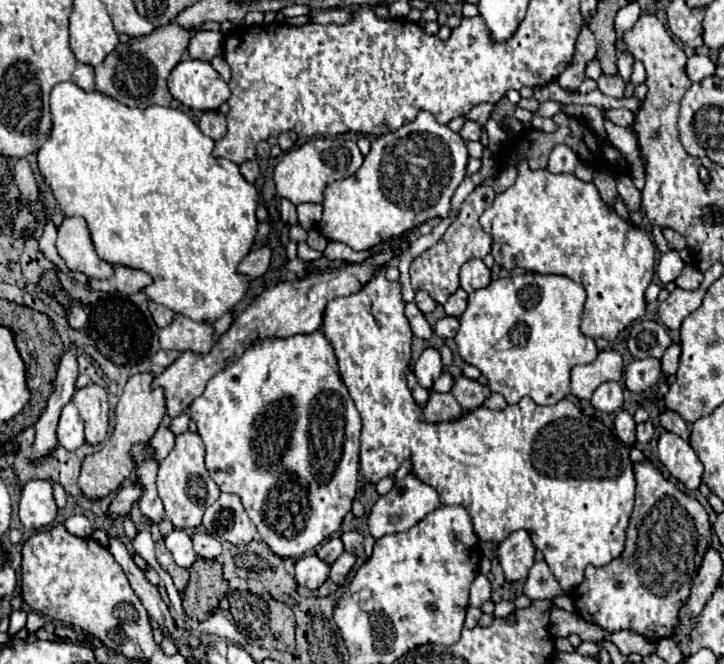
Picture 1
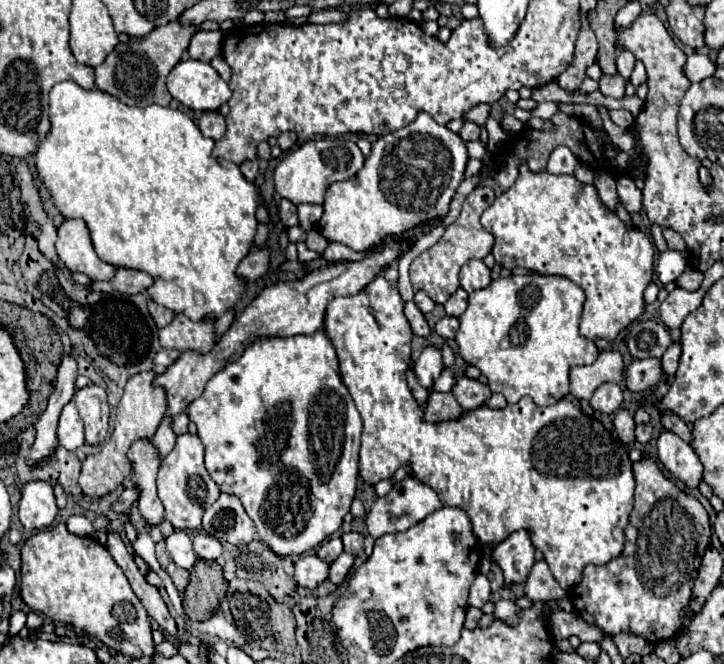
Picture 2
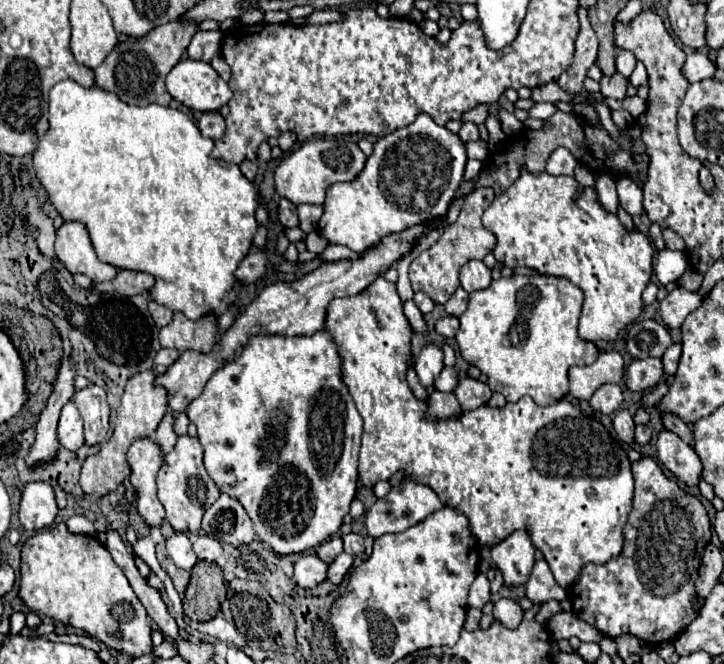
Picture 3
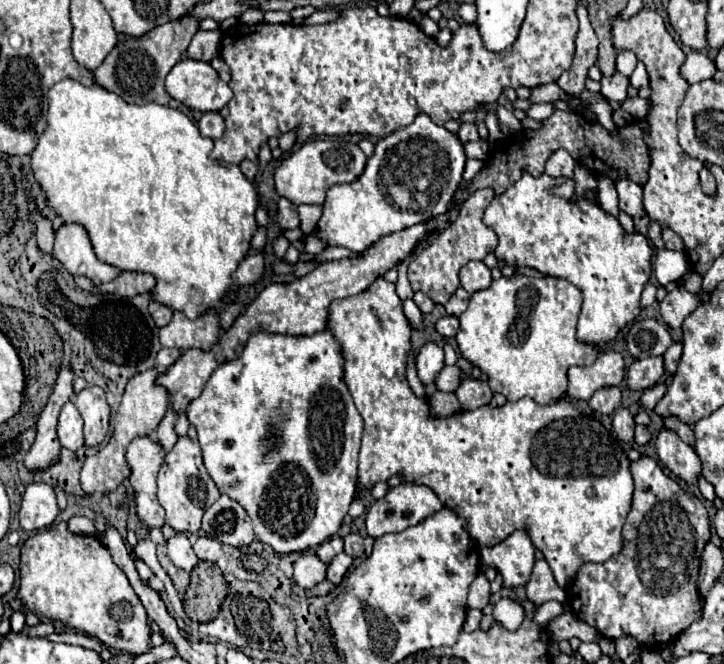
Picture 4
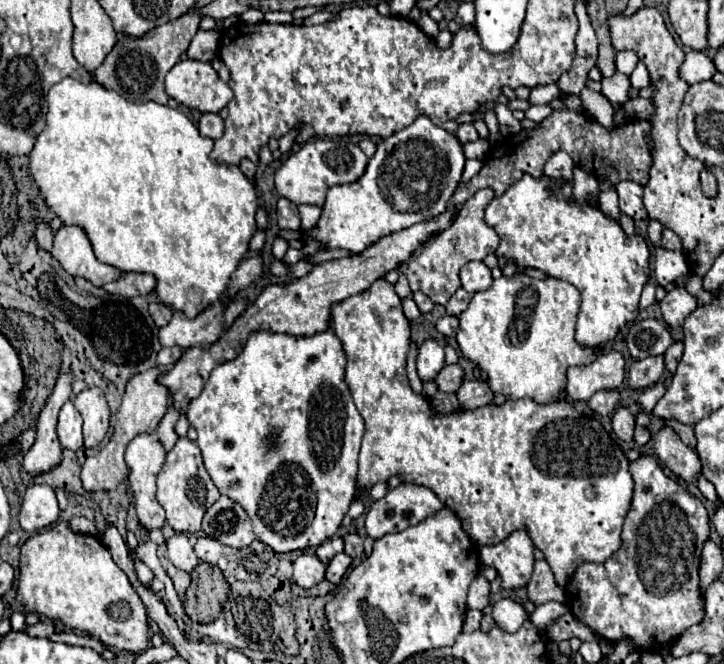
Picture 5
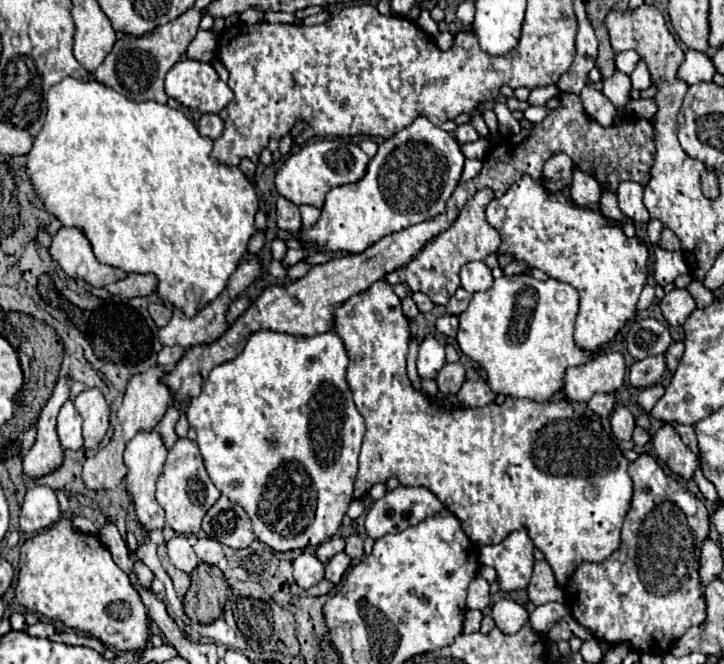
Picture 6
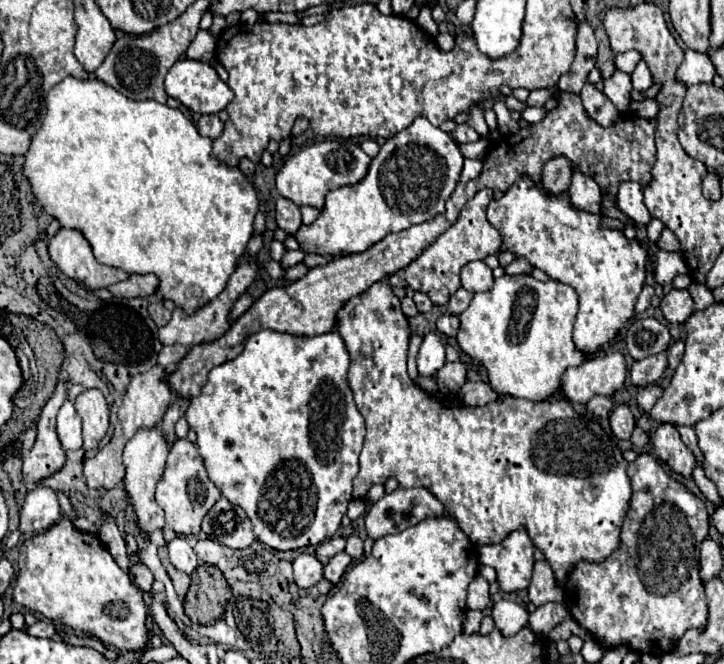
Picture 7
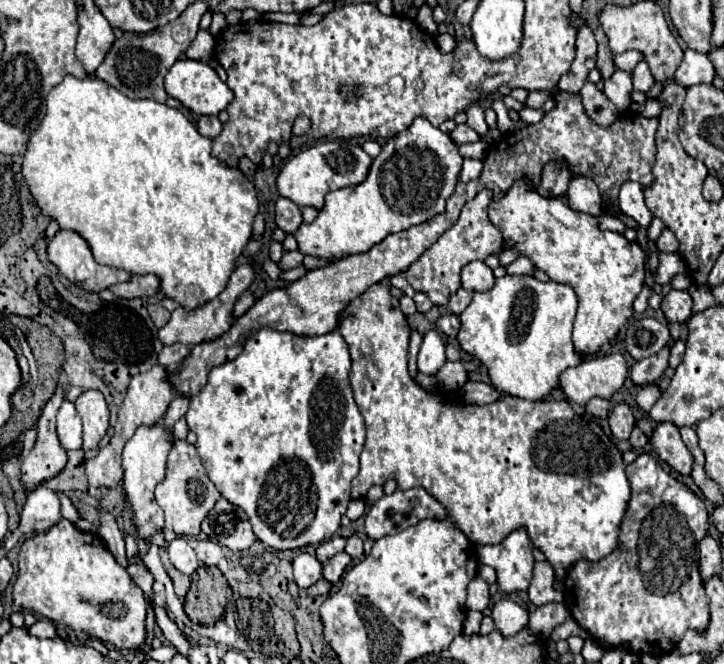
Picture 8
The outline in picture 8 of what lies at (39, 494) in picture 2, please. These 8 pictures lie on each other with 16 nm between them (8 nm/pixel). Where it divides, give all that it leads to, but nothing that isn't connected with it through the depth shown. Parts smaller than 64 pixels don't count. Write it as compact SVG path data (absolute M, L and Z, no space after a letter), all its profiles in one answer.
M36 486L26 496L26 504L20 514L18 530L22 534L44 532L44 530L52 528L60 518L62 518L60 500L58 500L56 492L46 486Z

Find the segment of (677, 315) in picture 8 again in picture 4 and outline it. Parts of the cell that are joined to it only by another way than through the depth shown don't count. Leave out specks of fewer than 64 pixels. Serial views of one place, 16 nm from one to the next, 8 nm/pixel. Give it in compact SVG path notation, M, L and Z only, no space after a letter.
M678 286L672 292L668 292L668 296L660 302L660 314L670 328L680 328L684 318L698 306L700 306L700 296L690 294L686 288Z

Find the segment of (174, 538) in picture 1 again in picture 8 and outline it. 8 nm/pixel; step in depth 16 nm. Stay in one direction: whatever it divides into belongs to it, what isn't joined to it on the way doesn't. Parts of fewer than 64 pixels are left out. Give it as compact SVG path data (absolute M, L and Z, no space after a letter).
M182 536L174 538L174 540L168 544L168 554L170 554L170 562L172 562L180 572L184 572L184 574L188 574L188 576L200 566L194 548L192 548L190 542L188 542L186 538L182 538Z

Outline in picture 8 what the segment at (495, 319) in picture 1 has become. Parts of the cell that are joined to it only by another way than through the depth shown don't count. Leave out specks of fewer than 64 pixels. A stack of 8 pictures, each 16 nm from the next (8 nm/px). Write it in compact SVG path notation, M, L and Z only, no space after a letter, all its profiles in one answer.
M502 276L496 278L496 284L488 292L476 292L470 306L460 314L460 348L472 358L480 360L490 374L494 390L500 394L526 398L526 400L544 400L552 390L560 386L560 376L568 366L578 366L584 362L584 354L576 352L572 342L572 324L578 310L576 292L558 282L540 282L532 276Z

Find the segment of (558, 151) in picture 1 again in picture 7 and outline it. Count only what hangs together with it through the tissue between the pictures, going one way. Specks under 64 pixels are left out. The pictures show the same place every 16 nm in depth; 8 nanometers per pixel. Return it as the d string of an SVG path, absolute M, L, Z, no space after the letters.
M564 154L554 156L552 160L546 162L544 172L542 172L542 180L544 180L542 182L544 192L548 192L548 194L564 192L572 180L572 162Z

